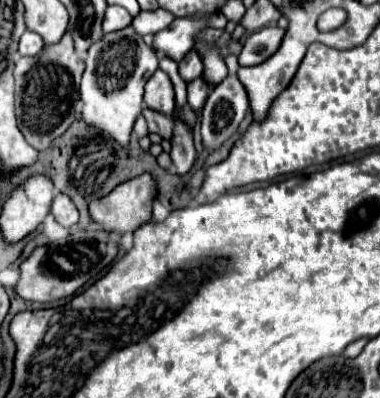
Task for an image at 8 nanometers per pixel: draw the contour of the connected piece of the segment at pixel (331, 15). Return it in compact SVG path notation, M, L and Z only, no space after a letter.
M328 9L318 19L318 27L340 27L344 23L346 23L346 13L342 9Z

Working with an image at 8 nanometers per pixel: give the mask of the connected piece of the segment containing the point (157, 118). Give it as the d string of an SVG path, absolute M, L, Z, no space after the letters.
M146 107L142 111L142 115L146 117L148 129L152 133L158 133L160 137L166 137L166 139L172 137L172 119L170 117L166 117L164 113L154 113L154 109L146 109Z

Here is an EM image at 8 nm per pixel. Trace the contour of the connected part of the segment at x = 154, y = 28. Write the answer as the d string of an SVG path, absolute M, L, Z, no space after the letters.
M154 9L154 11L140 11L132 19L132 25L140 35L148 35L148 33L154 35L154 33L166 29L172 21L174 21L172 13L166 13L166 9Z

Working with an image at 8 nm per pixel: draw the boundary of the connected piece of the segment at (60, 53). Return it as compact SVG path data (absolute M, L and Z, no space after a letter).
M66 33L60 43L48 47L48 51L40 51L34 57L22 57L14 67L16 79L16 117L20 121L22 131L32 131L38 135L36 141L28 141L34 149L50 147L50 141L62 135L70 123L76 119L76 101L80 97L78 85L84 71L82 59L74 53L74 41L70 33Z

